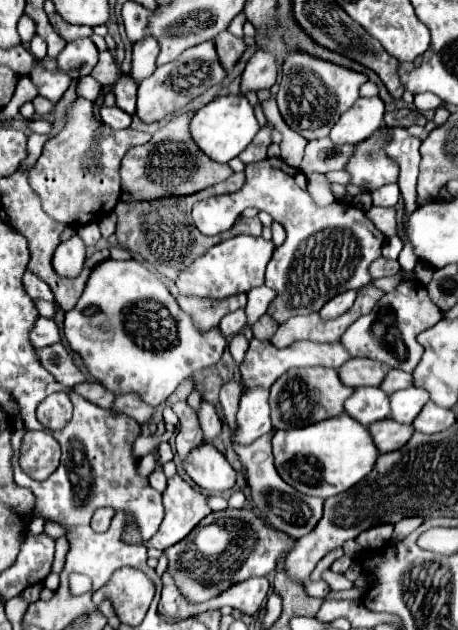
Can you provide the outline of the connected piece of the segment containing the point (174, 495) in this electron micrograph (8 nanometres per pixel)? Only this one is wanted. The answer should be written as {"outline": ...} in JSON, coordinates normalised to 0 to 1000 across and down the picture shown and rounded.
{"outline":[[[389,752],[367,759],[367,771],[354,784],[362,819],[345,838],[345,844],[319,860],[323,870],[362,873],[380,860],[406,854],[419,838],[459,816],[450,803],[450,787],[406,768]]]}

